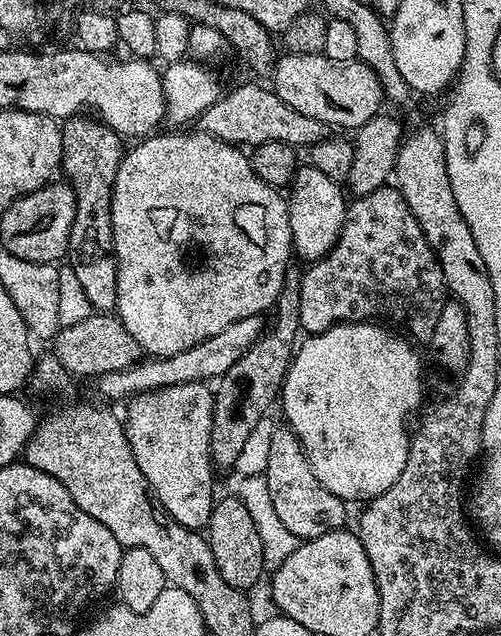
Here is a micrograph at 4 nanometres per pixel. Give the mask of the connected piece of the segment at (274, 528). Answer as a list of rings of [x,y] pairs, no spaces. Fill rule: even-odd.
[[[260,416],[255,422],[253,431],[249,431],[249,439],[245,439],[245,447],[237,455],[237,463],[234,468],[244,473],[247,478],[240,483],[237,489],[237,496],[245,503],[245,508],[253,518],[253,524],[257,527],[257,535],[261,535],[263,544],[263,560],[268,566],[274,567],[280,565],[289,555],[293,555],[295,548],[300,545],[300,538],[293,535],[281,523],[277,511],[273,508],[273,499],[269,499],[269,487],[267,478],[263,476],[267,472],[269,463],[269,442],[273,440],[273,431],[277,428],[276,422],[271,422],[269,418]],[[259,473],[259,477],[257,476]]]

